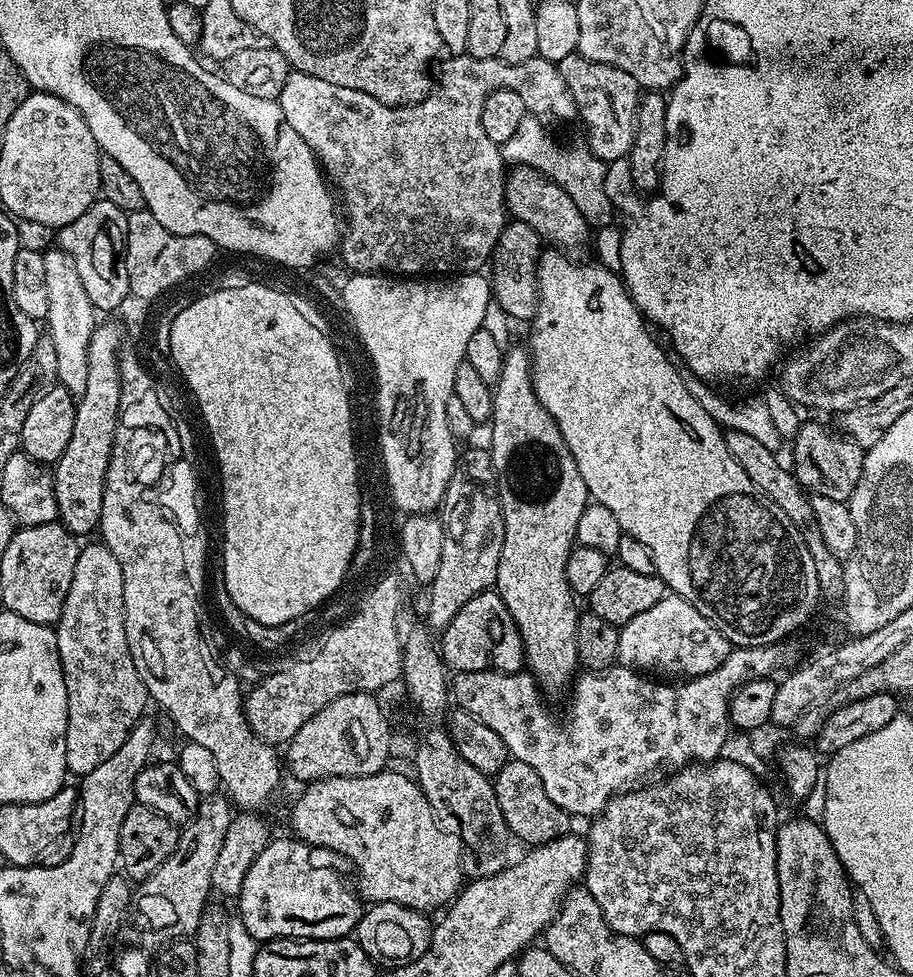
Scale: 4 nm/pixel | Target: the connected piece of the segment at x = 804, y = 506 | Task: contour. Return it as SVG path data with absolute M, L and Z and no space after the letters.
M728 430L724 432L724 441L730 454L734 454L738 466L742 466L742 470L746 470L750 482L754 482L754 486L758 486L758 490L762 490L762 494L766 494L766 498L774 501L786 513L786 518L790 518L790 522L794 522L794 526L804 535L804 541L810 550L810 558L814 558L814 574L818 574L821 597L842 595L844 592L844 568L840 565L843 564L841 557L835 556L826 546L826 542L822 542L822 534L816 528L816 519L812 513L809 493L796 481L795 476L786 467L785 461L783 464L775 451L762 446L762 443L758 442L753 435Z

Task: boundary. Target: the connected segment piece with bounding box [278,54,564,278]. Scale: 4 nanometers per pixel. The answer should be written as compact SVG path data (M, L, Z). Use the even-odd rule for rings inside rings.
M456 54L448 59L452 60L445 62L444 69L441 70L440 76L438 72L438 83L433 87L432 91L429 92L426 98L422 98L416 104L383 104L382 102L378 102L378 98L370 98L370 94L366 94L365 92L350 90L346 86L334 86L334 82L322 82L322 78L314 78L310 74L297 72L295 70L289 71L288 77L286 78L286 86L282 86L282 94L278 97L278 103L282 110L282 114L286 114L286 122L290 122L290 126L294 126L294 130L298 130L298 134L302 134L302 142L306 142L306 146L310 146L310 150L315 154L316 159L319 160L321 168L324 169L325 177L327 177L327 179L334 185L335 191L338 193L339 199L342 201L342 220L344 225L342 228L342 239L339 243L339 259L341 261L345 260L345 262L352 267L351 271L353 273L399 274L404 278L420 278L425 274L463 274L465 272L480 272L481 269L483 269L483 264L485 267L485 265L487 265L492 259L492 251L494 250L494 246L498 242L498 238L502 234L502 230L506 223L506 209L504 207L504 176L502 175L505 171L506 164L502 159L501 145L490 142L490 137L486 134L486 130L482 130L482 102L486 102L486 98L492 93L491 90L488 89L488 72L506 72L506 88L512 88L516 91L532 90L533 88L558 88L558 90L560 90L564 88L564 79L562 78L559 67L557 67L553 61L537 55L534 58L530 58L530 62L522 62L521 64L508 64L499 58L474 58L467 54ZM512 72L522 72L522 78L516 78L516 74L512 74Z

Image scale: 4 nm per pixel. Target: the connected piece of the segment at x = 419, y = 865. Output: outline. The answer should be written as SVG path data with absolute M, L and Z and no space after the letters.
M385 770L378 774L370 774L369 776L326 776L319 780L311 781L307 785L308 788L296 800L296 805L292 808L292 828L299 839L311 844L313 848L329 848L332 852L336 852L345 861L348 860L356 867L356 884L359 895L365 901L372 904L381 904L382 902L394 902L401 904L407 908L413 908L419 912L431 913L431 908L443 909L455 897L456 893L462 887L462 881L465 879L464 868L460 865L460 852L462 856L462 845L459 835L455 831L447 832L442 825L436 821L437 809L426 798L426 794L416 783L411 775L403 776L400 772L392 772L393 770Z

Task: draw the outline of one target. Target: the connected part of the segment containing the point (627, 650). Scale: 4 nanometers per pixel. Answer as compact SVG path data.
M666 594L662 602L623 624L616 659L623 667L641 674L655 674L660 678L691 678L710 674L710 670L722 666L729 651L728 639L710 621L702 618L690 602L681 596Z

